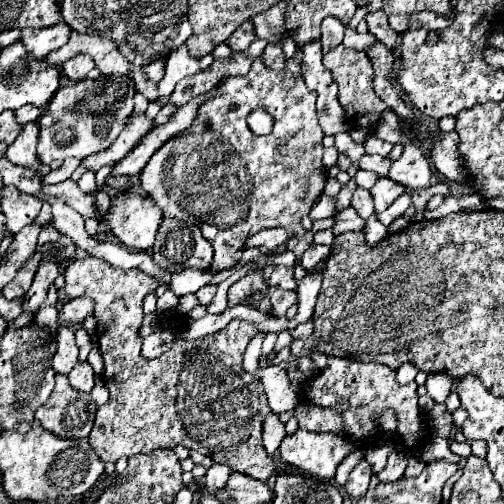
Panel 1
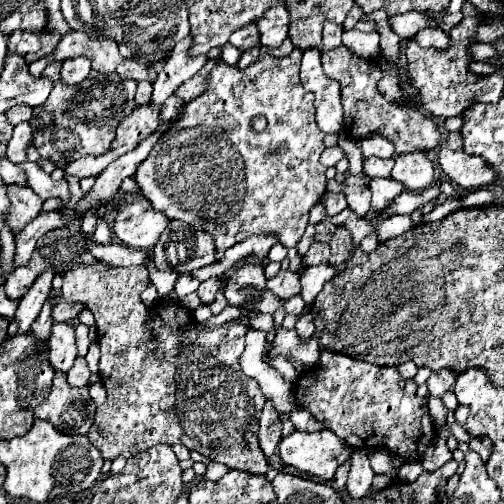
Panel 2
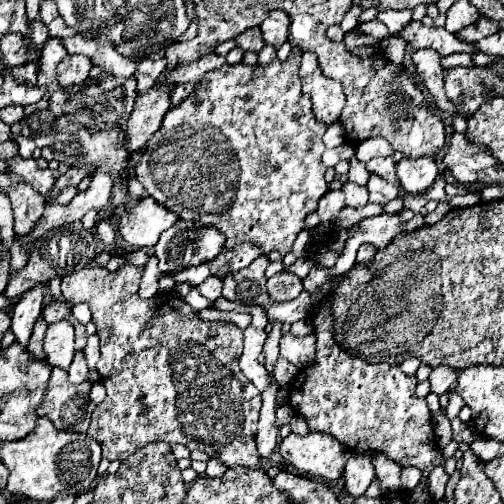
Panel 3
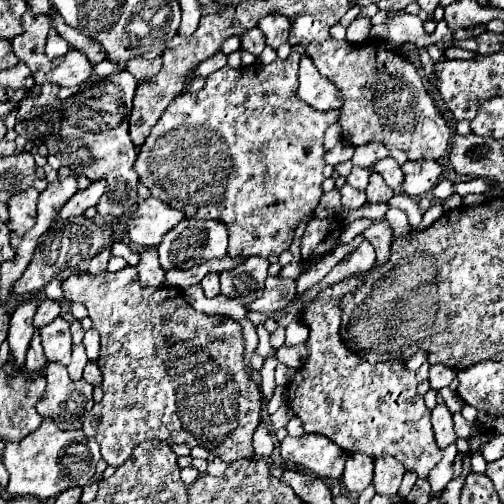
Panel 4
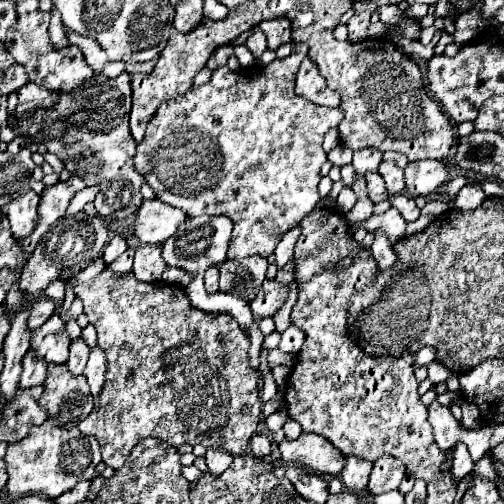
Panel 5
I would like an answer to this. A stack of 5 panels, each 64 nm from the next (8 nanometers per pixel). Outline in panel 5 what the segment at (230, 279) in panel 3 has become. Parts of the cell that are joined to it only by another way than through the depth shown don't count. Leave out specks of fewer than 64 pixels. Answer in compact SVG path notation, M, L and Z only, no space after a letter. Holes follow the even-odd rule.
M248 256L244 260L226 260L220 266L220 292L228 292L246 302L254 300L264 282L266 258Z

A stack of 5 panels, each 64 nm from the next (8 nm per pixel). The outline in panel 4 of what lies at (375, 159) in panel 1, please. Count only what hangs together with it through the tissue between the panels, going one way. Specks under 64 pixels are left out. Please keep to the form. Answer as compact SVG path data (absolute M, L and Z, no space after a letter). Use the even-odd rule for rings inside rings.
M388 156L388 158L378 160L378 162L372 166L372 170L374 170L374 172L378 172L394 192L402 192L404 176L402 176L400 166L396 164L396 160L394 160L394 158L390 158L390 156Z

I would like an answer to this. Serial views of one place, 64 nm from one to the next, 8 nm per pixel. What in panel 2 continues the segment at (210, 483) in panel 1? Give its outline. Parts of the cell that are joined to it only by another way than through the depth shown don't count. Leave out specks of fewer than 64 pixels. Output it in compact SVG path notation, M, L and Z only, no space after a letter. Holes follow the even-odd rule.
M210 462L210 464L208 464L208 470L206 470L206 474L204 474L204 478L206 478L206 480L210 480L210 482L216 482L216 480L220 480L228 470L230 470L230 468L228 468L228 466L224 466L224 464Z

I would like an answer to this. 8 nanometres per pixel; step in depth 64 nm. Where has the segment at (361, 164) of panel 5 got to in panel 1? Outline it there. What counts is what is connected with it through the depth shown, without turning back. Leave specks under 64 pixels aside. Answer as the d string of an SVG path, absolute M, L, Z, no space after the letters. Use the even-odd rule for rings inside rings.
M370 136L370 138L364 142L364 148L366 148L366 154L388 156L388 152L392 150L392 144L390 144L390 142L384 142L384 140L380 140L380 138Z

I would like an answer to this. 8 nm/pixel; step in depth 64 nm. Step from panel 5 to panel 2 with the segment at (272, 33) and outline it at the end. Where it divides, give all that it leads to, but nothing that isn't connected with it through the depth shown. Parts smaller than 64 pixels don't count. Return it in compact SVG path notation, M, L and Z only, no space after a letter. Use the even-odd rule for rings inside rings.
M278 2L270 10L266 10L256 20L260 32L260 44L266 48L280 48L280 44L288 36L288 24L290 24L290 16L284 2Z

